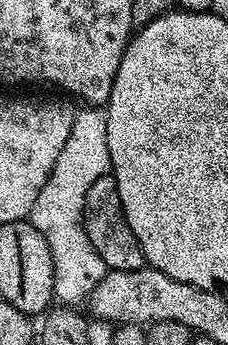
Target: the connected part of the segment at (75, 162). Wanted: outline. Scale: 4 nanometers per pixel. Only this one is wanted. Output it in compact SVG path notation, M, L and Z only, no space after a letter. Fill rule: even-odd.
M100 106L81 109L76 112L74 126L70 126L66 146L62 146L54 170L50 170L50 178L46 178L46 186L42 186L28 215L34 230L38 230L38 234L46 238L46 246L50 246L50 258L54 262L54 297L64 306L83 305L94 286L98 286L110 271L102 258L98 258L98 250L94 250L84 229L86 193L98 178L112 171L110 150L106 146L106 111Z

